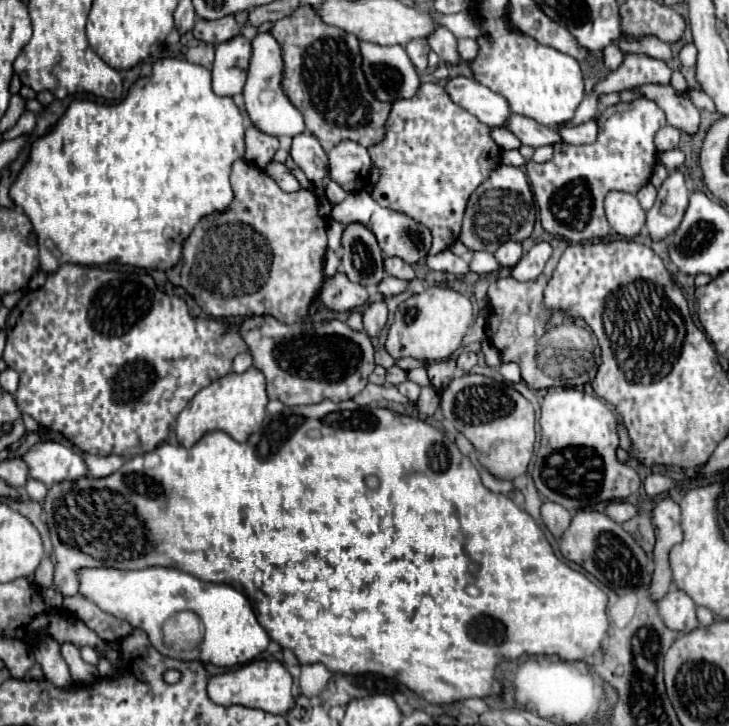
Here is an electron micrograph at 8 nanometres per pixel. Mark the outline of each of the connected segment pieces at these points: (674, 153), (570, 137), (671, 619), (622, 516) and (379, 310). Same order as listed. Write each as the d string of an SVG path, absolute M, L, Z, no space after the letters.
M674 148L674 150L662 152L662 154L658 156L658 162L664 164L670 172L674 172L674 170L678 170L678 168L684 164L684 154L682 154L678 148Z
M588 120L588 122L574 126L574 128L562 128L560 136L566 144L592 144L598 136L596 120Z
M672 588L662 600L656 602L656 606L658 606L658 612L660 612L664 624L670 630L686 634L698 626L696 604L692 602L692 598L686 592L682 592L678 588Z
M608 502L608 504L606 504L606 514L608 514L614 522L622 524L622 522L630 520L632 516L636 516L636 514L638 514L638 508L632 506L632 504L628 504L628 502Z
M384 300L380 302L372 302L366 306L366 310L362 312L362 322L364 322L364 330L370 338L378 336L378 332L386 326L386 318L388 318L388 310Z

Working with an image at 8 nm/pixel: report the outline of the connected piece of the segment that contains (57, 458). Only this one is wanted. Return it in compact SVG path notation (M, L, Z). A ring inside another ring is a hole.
M36 442L22 458L30 468L30 476L46 486L66 480L76 482L90 474L84 458L58 442Z

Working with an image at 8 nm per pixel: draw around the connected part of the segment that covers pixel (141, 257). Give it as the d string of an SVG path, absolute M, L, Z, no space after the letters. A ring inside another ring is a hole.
M163 57L152 66L150 76L140 78L132 84L130 94L120 104L96 104L88 100L74 100L66 110L64 118L48 132L44 138L32 144L32 156L28 164L22 168L20 176L10 188L10 198L16 206L20 206L26 216L30 218L36 234L38 246L42 248L42 268L46 272L58 270L60 264L80 264L80 266L100 266L108 262L122 262L138 268L156 268L156 270L170 270L180 260L182 246L200 218L210 216L214 212L222 212L232 202L232 188L228 184L228 172L234 160L244 160L244 116L240 114L238 106L230 96L216 96L212 92L211 71L204 66L192 64L185 58ZM48 240L54 244L54 252L48 252Z

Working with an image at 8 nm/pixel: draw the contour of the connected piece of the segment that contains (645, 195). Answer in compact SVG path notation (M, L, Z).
M646 184L646 186L642 186L642 190L640 190L636 196L638 196L642 208L644 208L644 210L650 210L650 208L654 206L654 202L656 202L658 190L656 190L652 184Z

